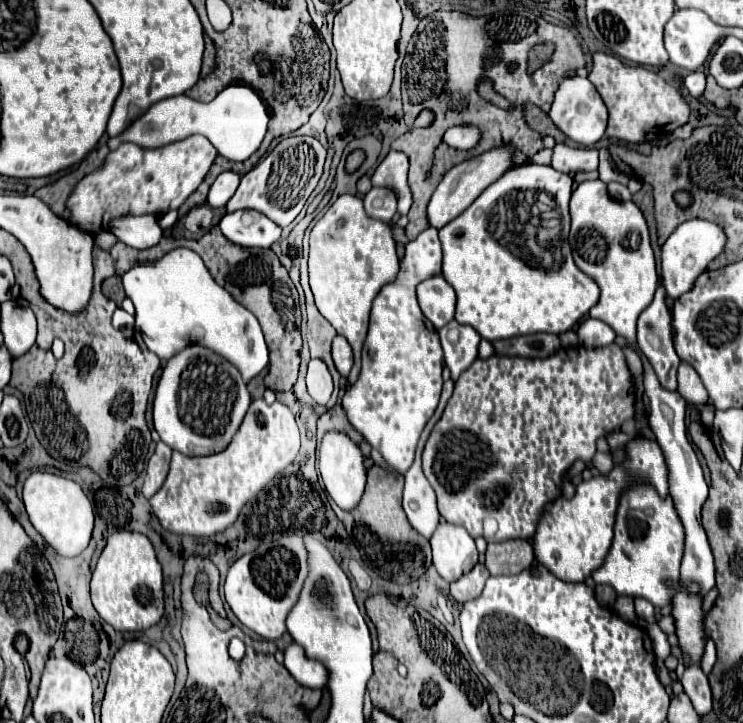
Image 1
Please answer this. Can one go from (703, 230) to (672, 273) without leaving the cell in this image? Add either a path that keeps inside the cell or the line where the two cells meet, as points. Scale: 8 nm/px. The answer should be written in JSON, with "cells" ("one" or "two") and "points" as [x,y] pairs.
{"cells":"one","points":[[672,272]]}

